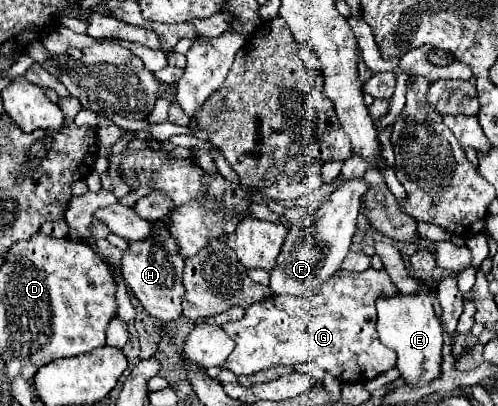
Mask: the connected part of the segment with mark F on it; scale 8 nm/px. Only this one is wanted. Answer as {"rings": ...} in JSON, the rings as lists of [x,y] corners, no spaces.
{"rings":[[[360,179],[346,181],[326,201],[324,207],[298,225],[292,225],[278,255],[278,265],[270,271],[270,289],[274,295],[312,297],[320,285],[342,269],[342,261],[350,251],[350,239],[356,233],[356,217],[362,209],[362,195],[368,185]]]}

